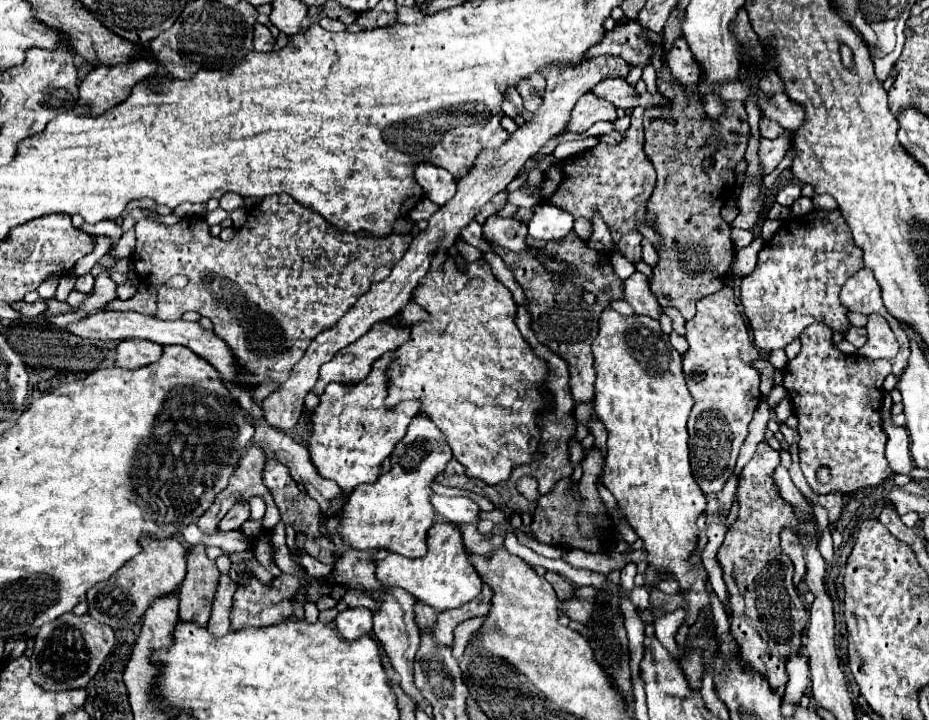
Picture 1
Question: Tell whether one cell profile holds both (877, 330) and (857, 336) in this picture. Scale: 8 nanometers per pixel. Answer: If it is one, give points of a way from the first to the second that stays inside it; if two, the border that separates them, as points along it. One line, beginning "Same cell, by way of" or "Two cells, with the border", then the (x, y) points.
Two cells, with the border (859, 349), (862, 349), (866, 345), (866, 342), (868, 341), (868, 333), (866, 327)

